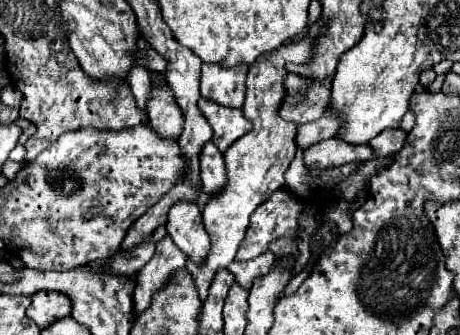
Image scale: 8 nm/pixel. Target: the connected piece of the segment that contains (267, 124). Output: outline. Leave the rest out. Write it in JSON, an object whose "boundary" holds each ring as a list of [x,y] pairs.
{"boundary":[[[318,17],[318,21],[308,27],[306,35],[300,41],[286,43],[282,45],[282,49],[278,49],[278,53],[270,53],[270,57],[262,57],[258,65],[248,67],[244,115],[254,123],[254,129],[242,135],[238,141],[234,141],[224,153],[226,185],[218,193],[210,195],[206,207],[202,209],[204,225],[212,243],[206,259],[202,261],[202,265],[194,265],[194,261],[186,261],[186,271],[190,271],[192,275],[200,301],[208,297],[208,287],[214,273],[220,267],[228,267],[232,263],[238,251],[238,245],[242,243],[246,229],[250,225],[250,215],[276,189],[284,187],[284,173],[296,155],[296,133],[298,133],[298,123],[284,121],[278,113],[286,97],[286,89],[284,89],[284,79],[288,75],[286,63],[310,63],[314,45],[318,43],[318,37],[326,33],[326,25],[328,25],[326,19]]]}

